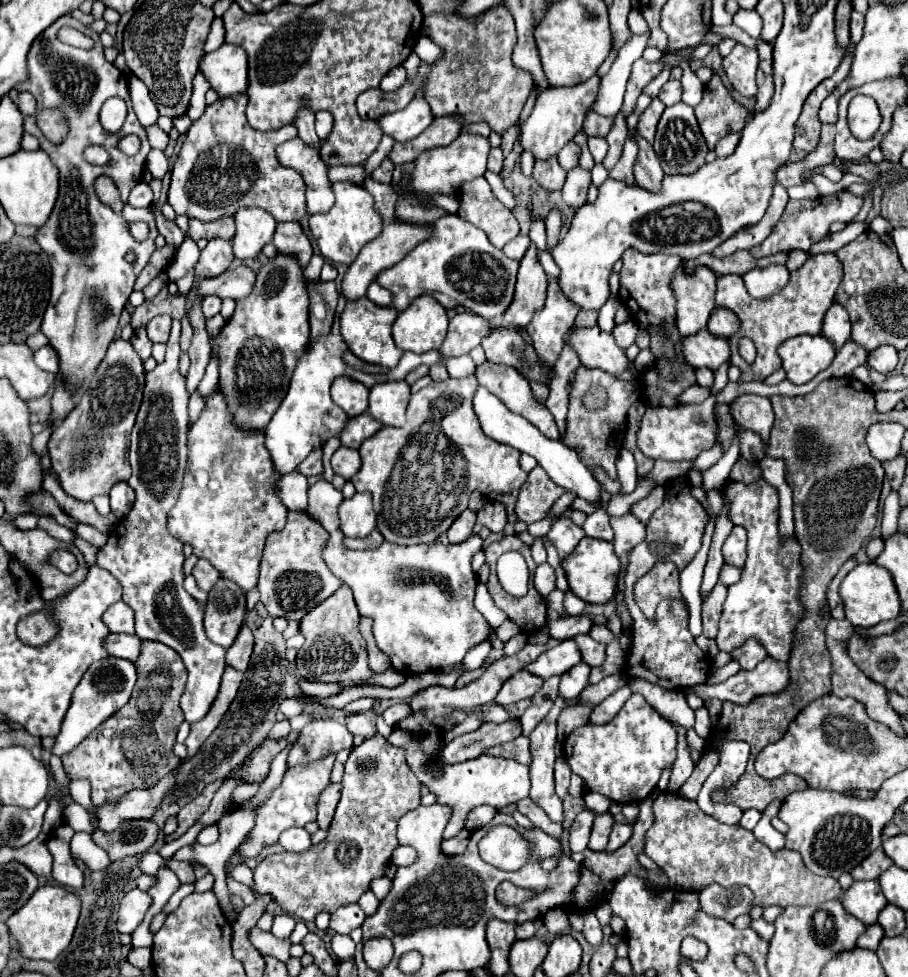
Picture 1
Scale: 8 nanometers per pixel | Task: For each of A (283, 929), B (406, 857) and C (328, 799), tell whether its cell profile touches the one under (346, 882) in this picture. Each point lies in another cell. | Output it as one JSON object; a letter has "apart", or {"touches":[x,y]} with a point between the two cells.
{"A":{"touches":[291,915]},"B":{"touches":[391,853]},"C":{"touches":[336,807]}}

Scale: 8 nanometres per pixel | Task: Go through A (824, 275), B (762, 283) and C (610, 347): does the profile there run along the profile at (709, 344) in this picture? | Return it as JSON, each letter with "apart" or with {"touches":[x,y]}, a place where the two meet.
{"A":{"touches":[729,349]},"B":"apart","C":"apart"}

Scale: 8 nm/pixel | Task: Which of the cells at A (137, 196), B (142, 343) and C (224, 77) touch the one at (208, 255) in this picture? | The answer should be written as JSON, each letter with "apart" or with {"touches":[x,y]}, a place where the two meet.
{"A":"apart","B":"apart","C":"apart"}

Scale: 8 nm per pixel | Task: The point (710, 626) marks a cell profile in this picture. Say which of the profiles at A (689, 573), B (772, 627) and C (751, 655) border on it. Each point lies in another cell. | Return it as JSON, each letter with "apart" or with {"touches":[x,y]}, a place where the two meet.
{"A":{"touches":[700,615]},"B":{"touches":[721,612]},"C":"apart"}

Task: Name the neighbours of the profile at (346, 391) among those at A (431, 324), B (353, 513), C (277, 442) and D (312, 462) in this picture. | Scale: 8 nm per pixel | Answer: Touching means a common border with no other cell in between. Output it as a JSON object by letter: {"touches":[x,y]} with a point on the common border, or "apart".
{"A":"apart","B":"apart","C":{"touches":[331,396]},"D":"apart"}

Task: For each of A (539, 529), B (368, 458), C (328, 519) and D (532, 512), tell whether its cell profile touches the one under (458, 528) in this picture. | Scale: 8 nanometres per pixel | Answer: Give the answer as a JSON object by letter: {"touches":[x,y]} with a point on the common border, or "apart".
{"A":"apart","B":{"touches":[455,519]},"C":{"touches":[460,541]},"D":"apart"}

